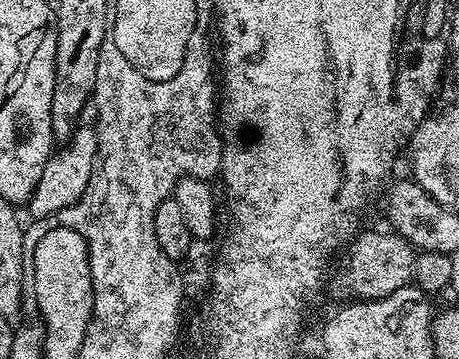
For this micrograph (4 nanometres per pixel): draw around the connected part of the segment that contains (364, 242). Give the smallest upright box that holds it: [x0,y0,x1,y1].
[333,229,415,301]

